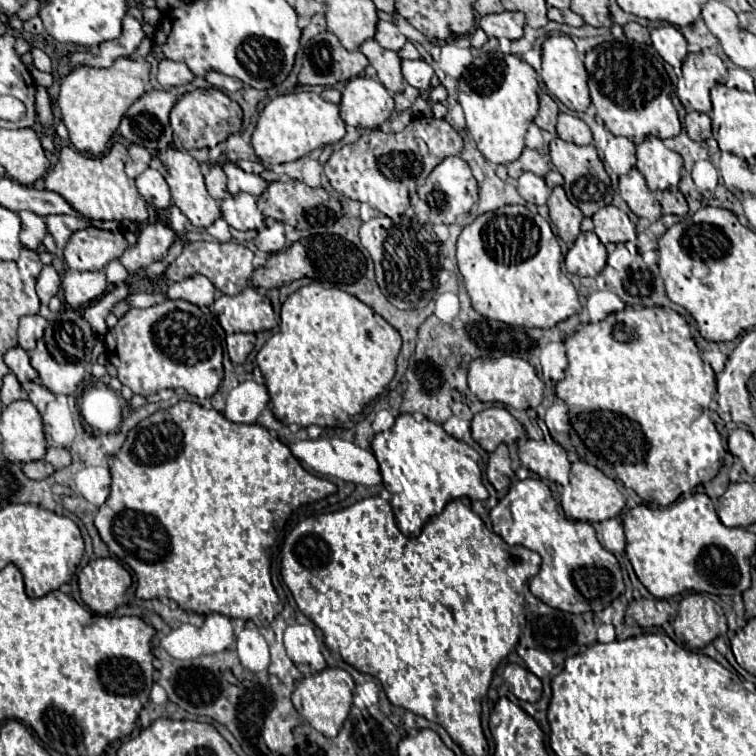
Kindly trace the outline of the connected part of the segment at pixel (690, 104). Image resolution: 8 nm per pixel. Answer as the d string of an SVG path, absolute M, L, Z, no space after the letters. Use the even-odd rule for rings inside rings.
M688 54L682 64L685 78L681 78L677 84L677 96L685 110L711 110L710 90L727 81L727 70L724 67L722 60L715 54ZM703 69L711 69L707 70L707 78Z

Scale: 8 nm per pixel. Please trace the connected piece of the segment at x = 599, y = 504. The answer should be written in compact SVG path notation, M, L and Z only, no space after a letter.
M573 462L569 485L561 494L561 506L565 516L573 520L587 520L587 522L603 522L615 518L625 508L625 496L619 492L613 478L605 476L601 470L587 462Z

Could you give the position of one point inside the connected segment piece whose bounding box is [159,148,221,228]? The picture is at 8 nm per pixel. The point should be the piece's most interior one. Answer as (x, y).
(188, 192)

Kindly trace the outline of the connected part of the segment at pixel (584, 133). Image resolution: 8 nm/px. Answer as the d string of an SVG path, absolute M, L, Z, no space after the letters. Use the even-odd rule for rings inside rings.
M559 114L559 122L557 122L557 136L565 142L573 142L577 146L587 146L593 144L593 136L589 126L573 116L573 114Z

